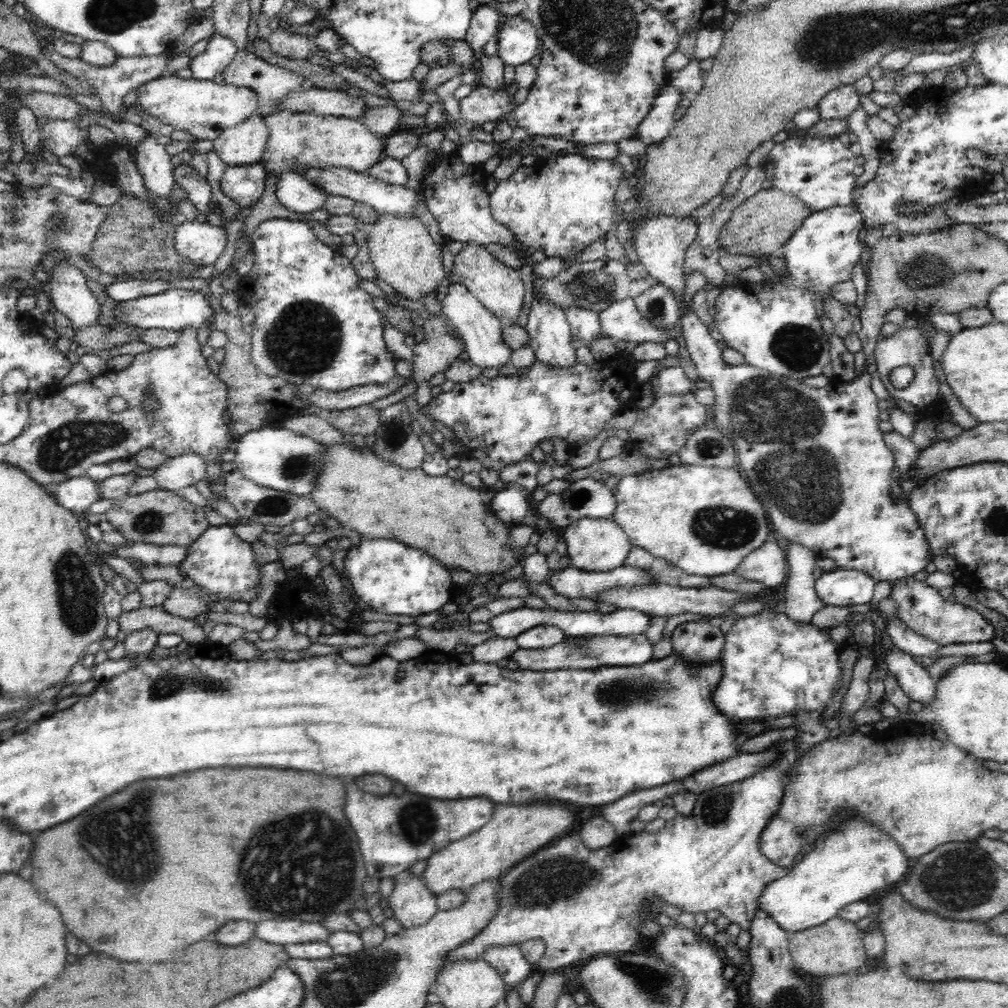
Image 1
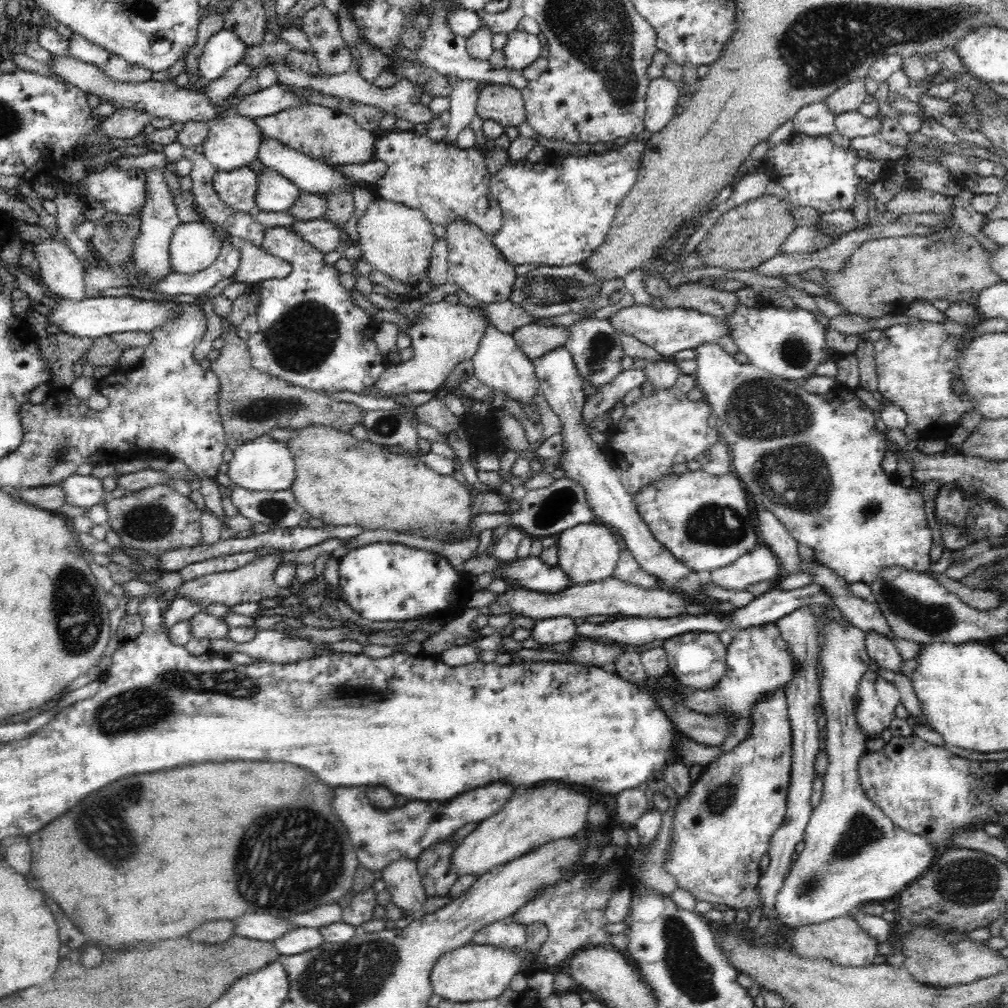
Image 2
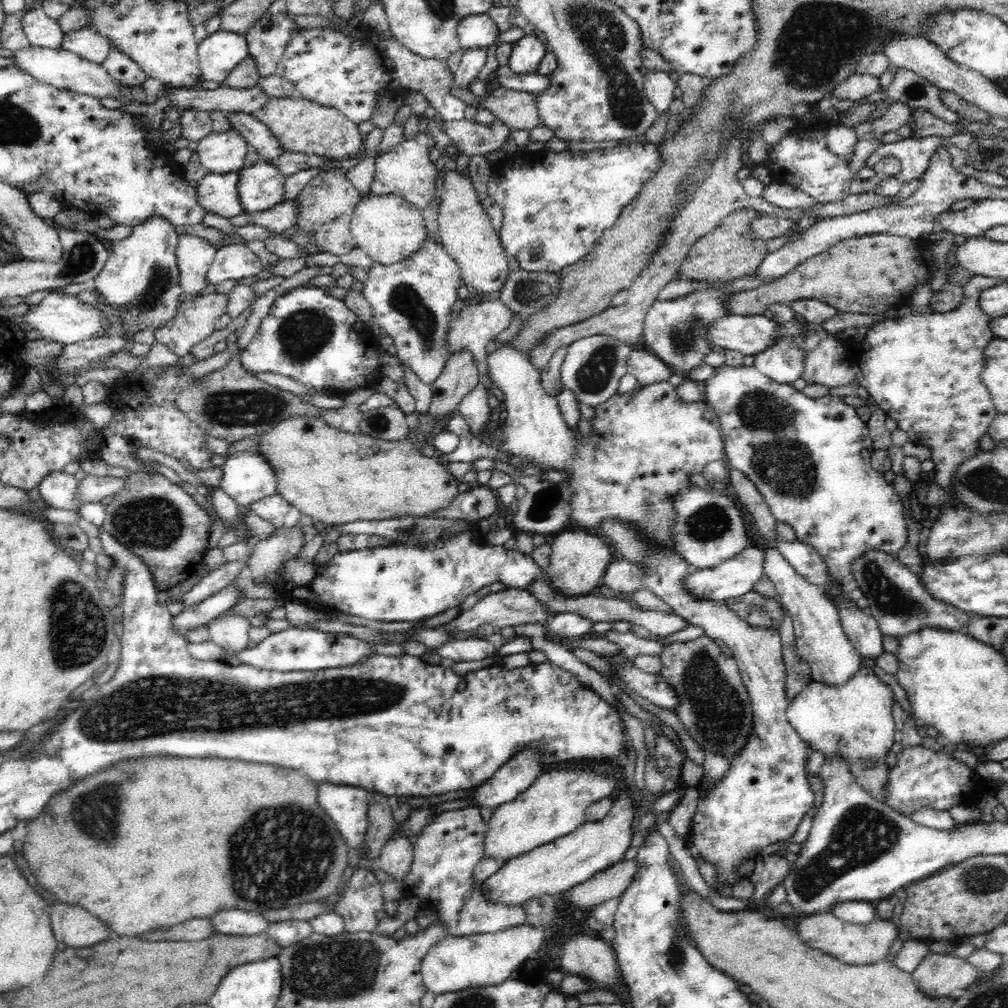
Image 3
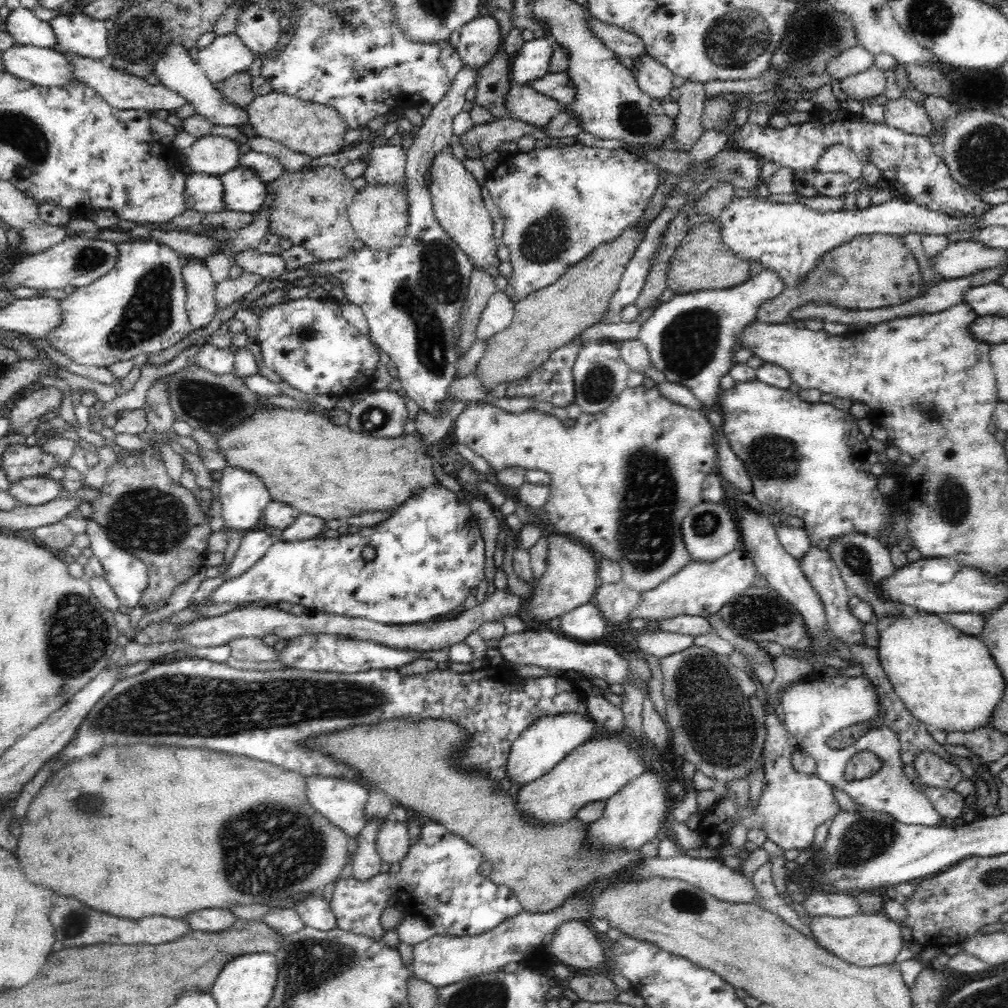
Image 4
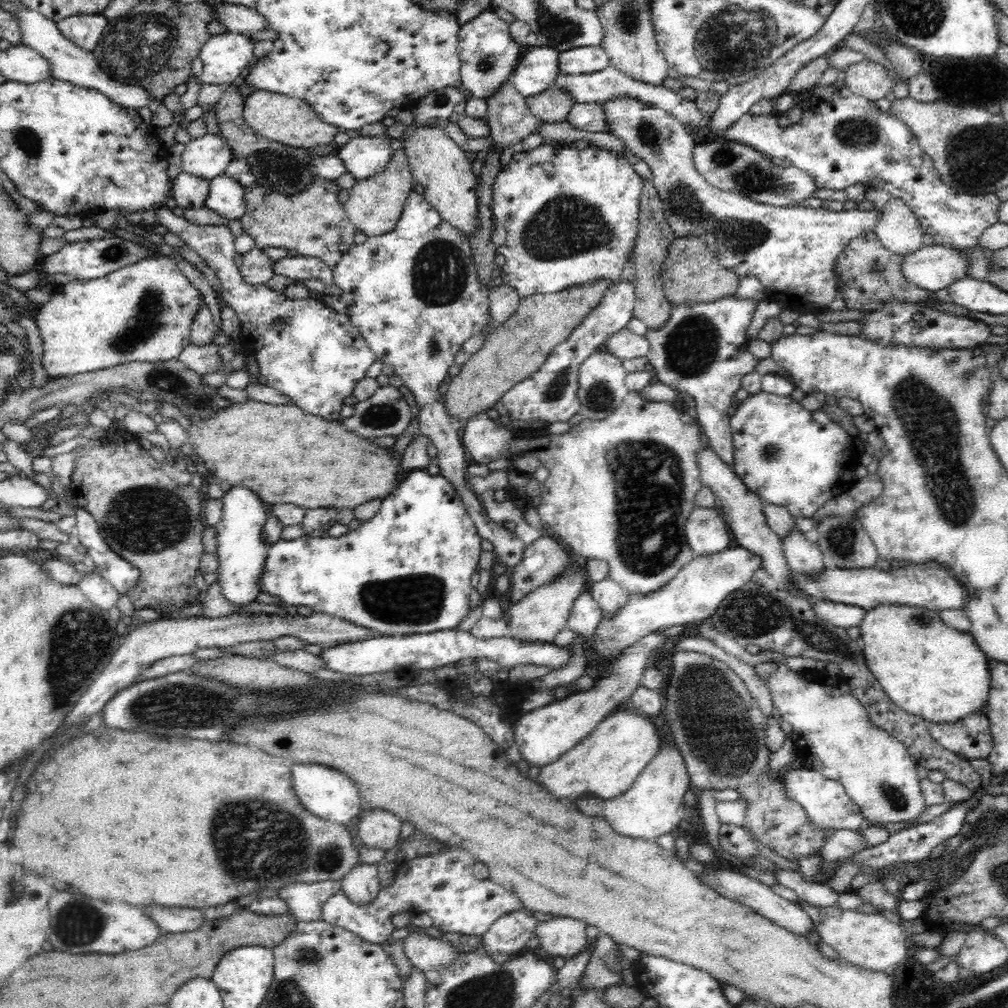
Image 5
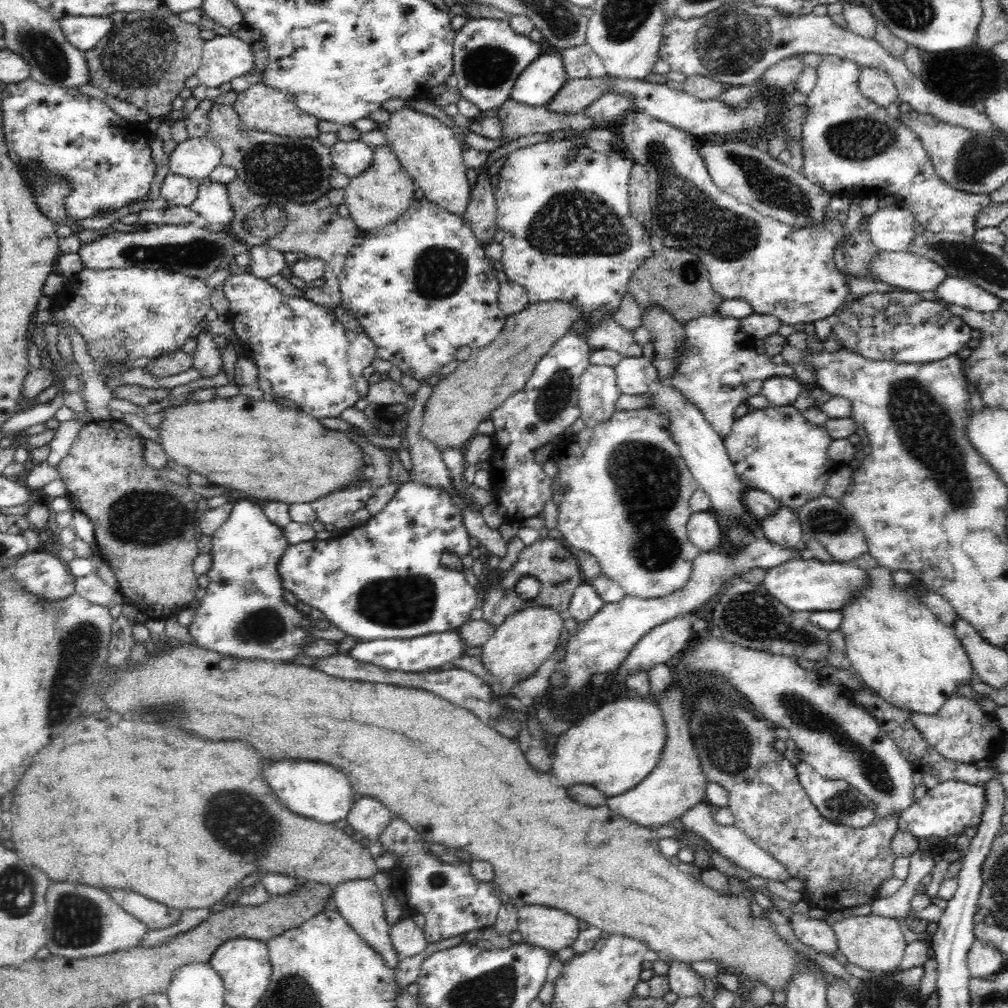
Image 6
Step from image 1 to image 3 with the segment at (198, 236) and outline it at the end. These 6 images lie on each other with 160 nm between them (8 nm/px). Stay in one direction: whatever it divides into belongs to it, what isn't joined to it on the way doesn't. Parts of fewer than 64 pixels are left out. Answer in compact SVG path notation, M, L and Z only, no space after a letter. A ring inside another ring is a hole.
M180 235L177 244L177 267L179 268L181 289L187 294L187 299L200 296L200 292L208 285L205 276L212 264L217 250L212 247L209 241L194 235Z

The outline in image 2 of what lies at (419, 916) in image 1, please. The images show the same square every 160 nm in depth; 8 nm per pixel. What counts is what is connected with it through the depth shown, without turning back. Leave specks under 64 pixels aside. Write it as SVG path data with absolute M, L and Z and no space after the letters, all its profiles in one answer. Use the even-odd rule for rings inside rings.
M405 857L392 859L381 873L390 902L402 909L404 917L424 914L422 910L428 896L419 882L416 860Z

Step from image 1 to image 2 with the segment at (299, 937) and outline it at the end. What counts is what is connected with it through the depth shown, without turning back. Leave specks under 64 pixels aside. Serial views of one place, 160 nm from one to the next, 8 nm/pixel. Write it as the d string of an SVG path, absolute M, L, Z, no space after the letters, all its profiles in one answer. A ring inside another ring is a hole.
M246 914L234 920L236 920L233 924L233 928L236 928L234 934L264 942L276 941L284 931L296 927L290 919L274 918L268 914Z

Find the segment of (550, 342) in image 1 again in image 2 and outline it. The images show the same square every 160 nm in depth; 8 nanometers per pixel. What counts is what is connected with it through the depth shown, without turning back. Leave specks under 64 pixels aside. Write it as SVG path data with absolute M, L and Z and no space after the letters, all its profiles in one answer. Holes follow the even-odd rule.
M559 346L531 361L534 362L534 368L541 381L543 396L561 422L562 430L559 436L562 436L563 455L559 461L559 467L565 470L566 477L582 485L594 522L612 528L620 538L622 547L631 553L632 558L638 562L640 569L646 572L647 576L651 576L655 582L658 582L660 589L679 594L687 603L713 608L715 613L708 608L704 613L705 616L713 614L713 616L726 618L736 613L736 608L731 603L721 602L706 595L706 588L702 585L698 572L680 563L670 551L666 550L666 546L662 546L658 540L654 539L653 532L641 517L632 496L626 492L622 484L619 484L619 478L606 459L606 453L586 433L588 426L585 425L584 414L582 414L586 397L582 389L582 377L578 376L575 370L570 351L565 346Z

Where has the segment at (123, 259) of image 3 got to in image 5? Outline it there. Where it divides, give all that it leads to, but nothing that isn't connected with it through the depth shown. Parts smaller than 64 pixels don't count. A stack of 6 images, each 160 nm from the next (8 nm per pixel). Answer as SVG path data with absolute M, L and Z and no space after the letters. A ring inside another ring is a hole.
M166 257L143 258L102 278L69 280L41 306L34 320L43 340L43 368L51 379L112 368L130 361L160 362L178 358L191 343L193 318L202 306L201 298L200 291L178 269L178 263Z

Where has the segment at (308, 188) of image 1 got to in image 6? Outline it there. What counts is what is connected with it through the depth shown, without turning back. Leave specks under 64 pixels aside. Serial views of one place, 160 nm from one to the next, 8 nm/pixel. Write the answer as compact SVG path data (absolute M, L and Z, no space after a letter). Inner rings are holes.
M206 179L200 182L197 198L190 204L190 209L206 219L209 225L227 227L234 220L227 186L218 182Z

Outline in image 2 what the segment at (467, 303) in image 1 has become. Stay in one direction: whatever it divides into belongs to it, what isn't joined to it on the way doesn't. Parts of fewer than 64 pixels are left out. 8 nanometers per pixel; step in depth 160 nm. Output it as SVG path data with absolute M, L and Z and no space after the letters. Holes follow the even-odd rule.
M488 324L484 330L477 352L472 358L474 372L478 380L494 390L506 390L508 396L526 402L530 408L536 408L536 370L532 366L531 358L528 358L517 345L512 335L500 332L496 326Z

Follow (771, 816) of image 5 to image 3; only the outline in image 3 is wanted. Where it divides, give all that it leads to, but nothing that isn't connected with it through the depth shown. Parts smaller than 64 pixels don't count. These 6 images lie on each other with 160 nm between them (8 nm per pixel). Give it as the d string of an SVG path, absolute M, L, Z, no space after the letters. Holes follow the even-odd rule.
M708 635L685 642L674 642L663 645L659 654L662 660L662 668L659 674L664 681L674 689L677 696L677 706L673 708L684 728L690 736L703 748L707 756L719 754L730 761L744 749L748 742L749 734L753 730L753 707L749 699L749 693L740 675L736 658L725 656L716 641Z

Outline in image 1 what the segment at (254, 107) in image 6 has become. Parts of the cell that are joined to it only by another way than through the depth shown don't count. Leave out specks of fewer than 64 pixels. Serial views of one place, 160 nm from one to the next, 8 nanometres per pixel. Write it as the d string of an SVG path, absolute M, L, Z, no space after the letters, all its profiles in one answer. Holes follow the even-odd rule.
M281 111L263 118L268 136L264 154L259 163L269 174L296 172L293 166L303 168L346 168L359 173L383 159L385 137L369 132L359 120L338 115L318 115L308 112Z

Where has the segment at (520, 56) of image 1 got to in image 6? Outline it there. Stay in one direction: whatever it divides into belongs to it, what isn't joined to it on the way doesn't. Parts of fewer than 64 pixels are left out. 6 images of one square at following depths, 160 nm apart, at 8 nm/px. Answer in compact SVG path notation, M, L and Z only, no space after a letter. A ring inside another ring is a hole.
M558 51L542 55L522 72L511 97L526 106L546 106L568 82L562 56Z

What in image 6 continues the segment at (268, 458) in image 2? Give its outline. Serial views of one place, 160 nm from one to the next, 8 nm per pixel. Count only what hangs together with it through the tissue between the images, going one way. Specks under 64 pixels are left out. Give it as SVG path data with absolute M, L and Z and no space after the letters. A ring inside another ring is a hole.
M240 499L211 538L213 564L207 572L210 584L198 604L194 622L188 626L190 636L200 647L224 657L280 662L298 658L302 654L302 644L312 640L312 636L304 632L304 628L312 624L308 616L282 600L279 566L290 548L285 532L270 522L258 504Z

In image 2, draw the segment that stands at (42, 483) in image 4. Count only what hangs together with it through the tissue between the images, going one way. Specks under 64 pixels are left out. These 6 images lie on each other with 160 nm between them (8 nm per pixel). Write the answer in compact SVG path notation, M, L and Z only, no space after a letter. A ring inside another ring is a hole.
M74 473L68 478L60 479L57 484L59 490L63 492L63 500L72 506L90 508L109 498L102 485L102 479L92 475Z

